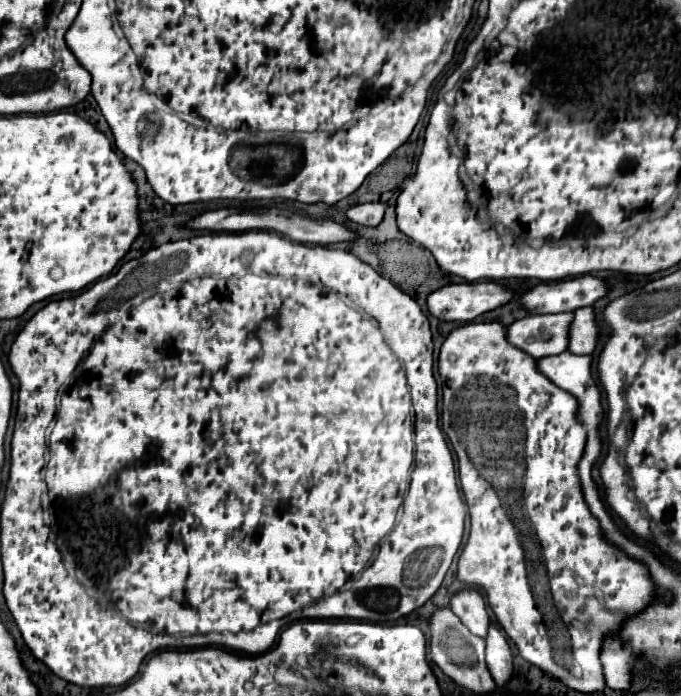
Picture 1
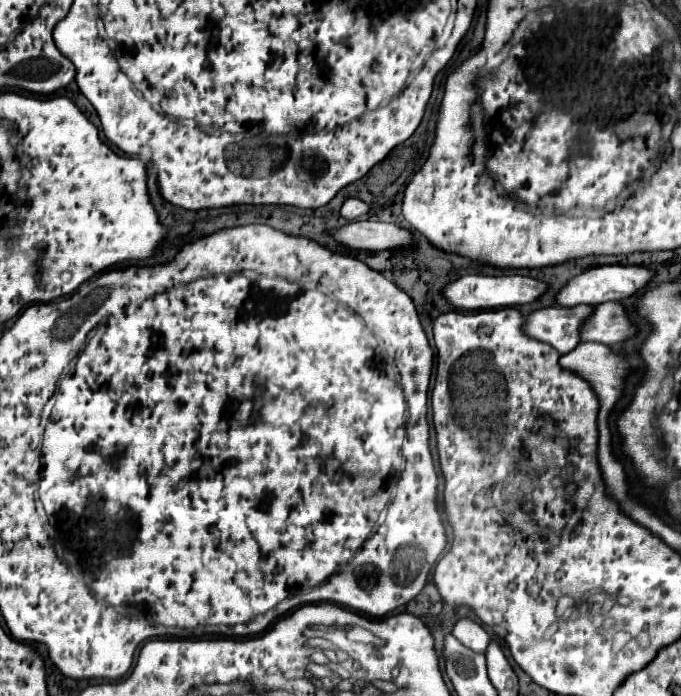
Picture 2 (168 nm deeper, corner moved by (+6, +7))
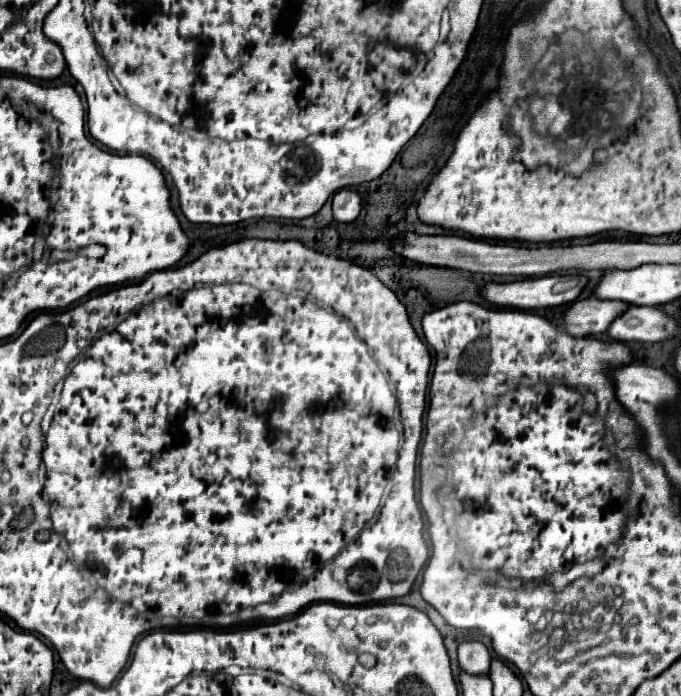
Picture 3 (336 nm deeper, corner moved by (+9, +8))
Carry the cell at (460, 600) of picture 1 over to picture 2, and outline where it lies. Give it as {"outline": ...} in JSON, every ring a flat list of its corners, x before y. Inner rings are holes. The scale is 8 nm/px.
{"outline":[[458,621,454,625,452,635,456,635,456,639,466,645,468,649,472,649,474,653,486,653,488,645,490,645,490,635,486,633,486,629,474,621]]}

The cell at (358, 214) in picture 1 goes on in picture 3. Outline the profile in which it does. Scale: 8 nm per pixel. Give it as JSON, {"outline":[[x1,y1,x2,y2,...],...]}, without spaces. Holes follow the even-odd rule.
{"outline":[[342,188,333,196,333,216,337,222,353,222,362,210,362,199,357,191]]}

